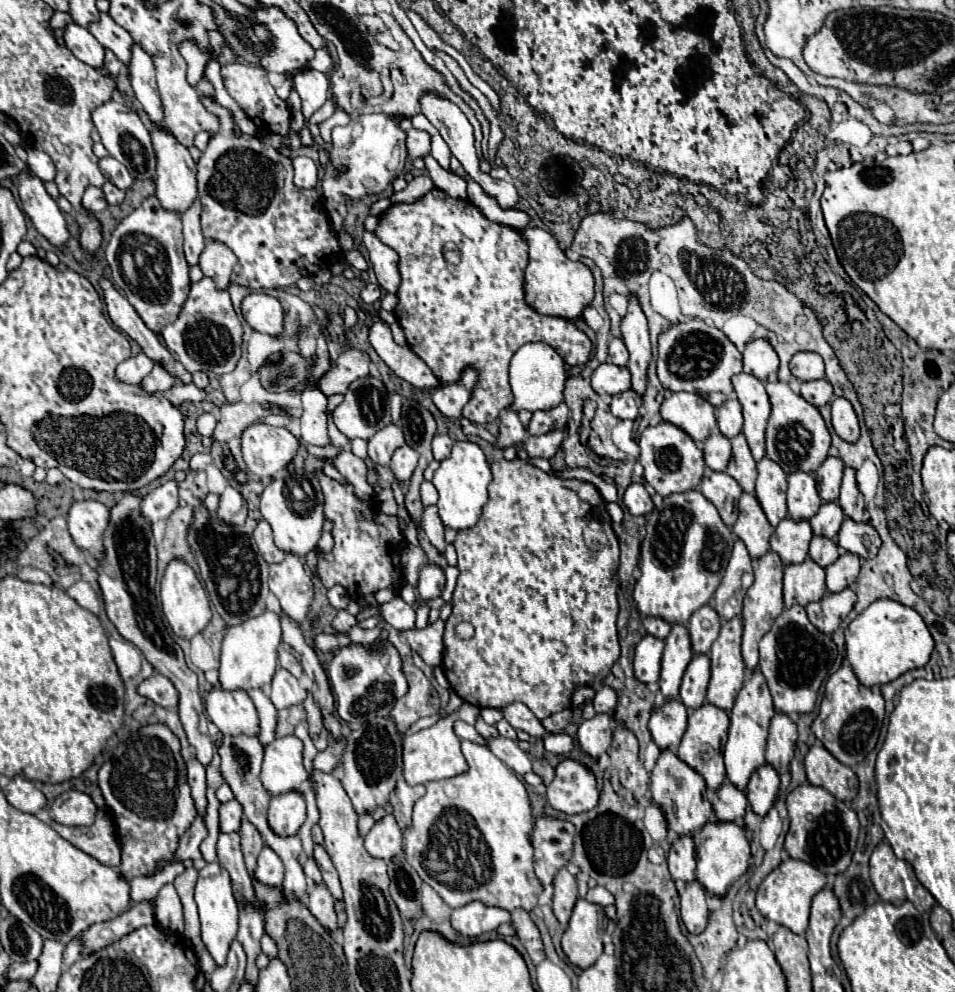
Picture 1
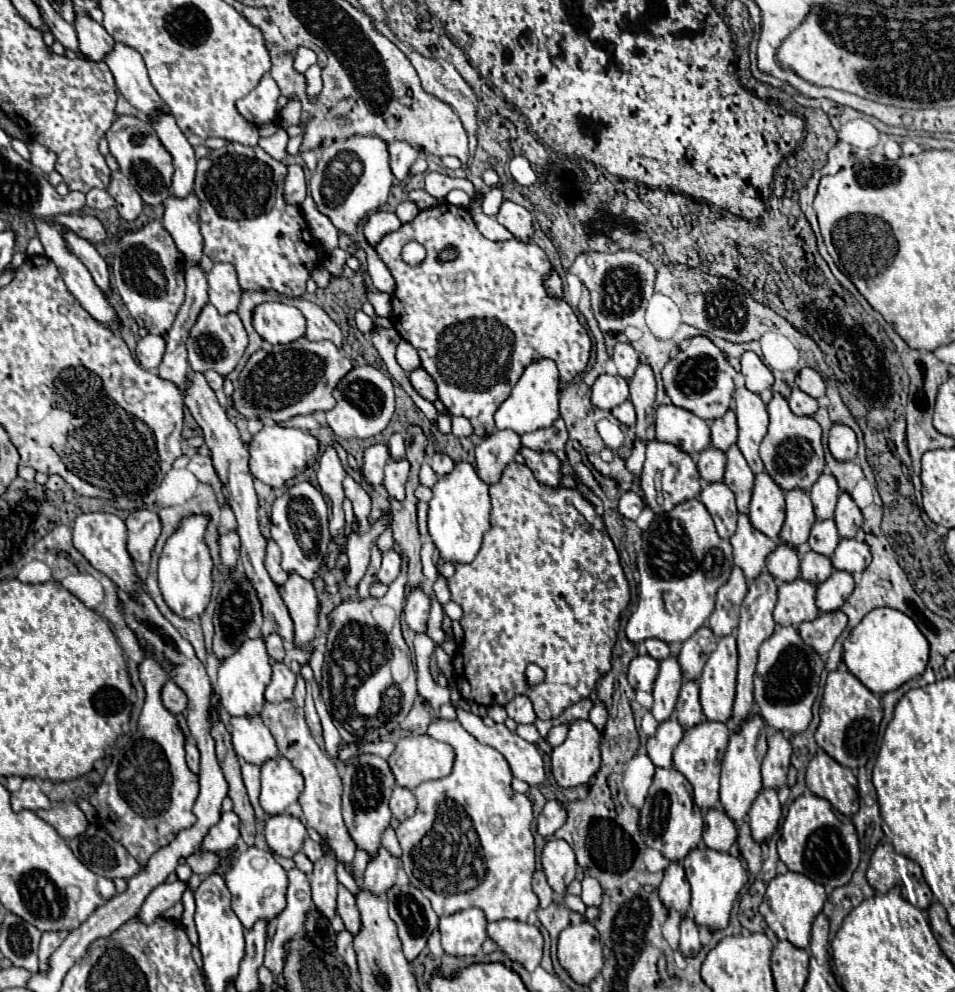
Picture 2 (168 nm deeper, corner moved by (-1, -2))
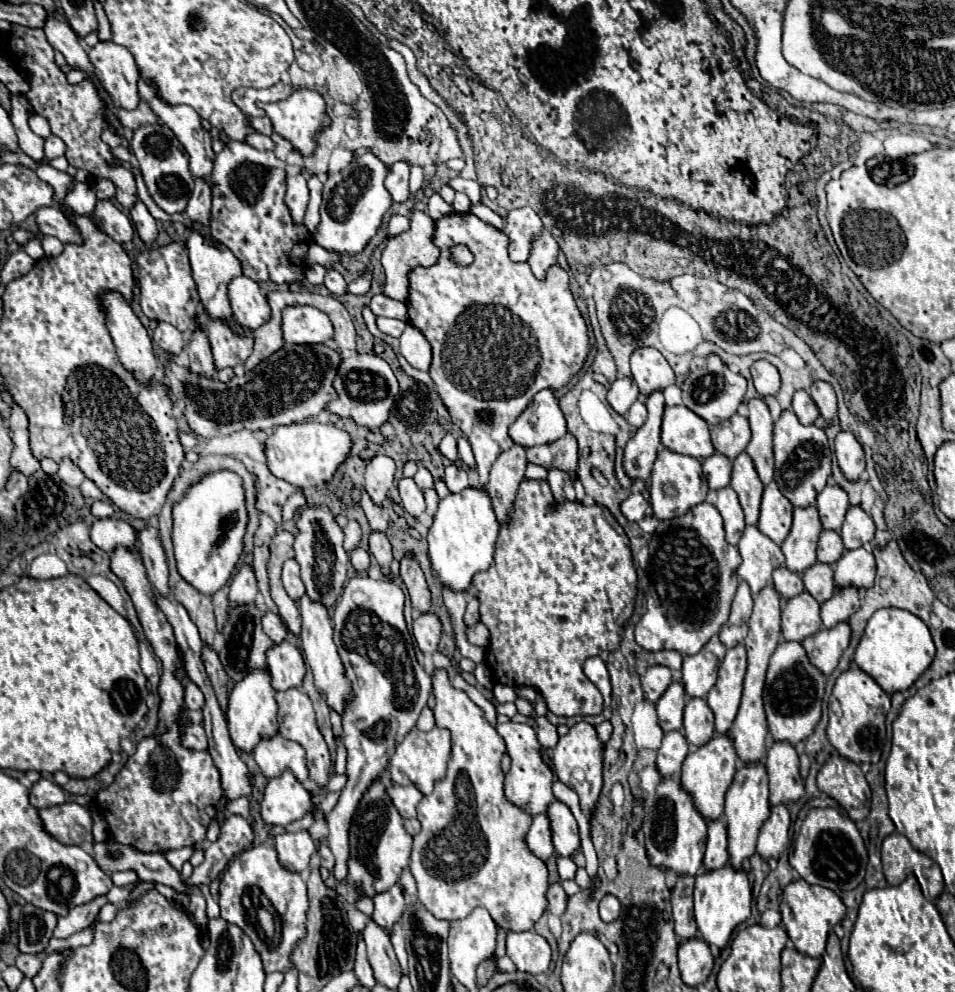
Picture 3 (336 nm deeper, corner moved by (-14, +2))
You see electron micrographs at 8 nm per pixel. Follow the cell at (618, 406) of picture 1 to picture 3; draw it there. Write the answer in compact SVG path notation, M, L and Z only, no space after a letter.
M636 401L636 403L632 403L630 411L626 413L626 421L628 421L632 427L640 427L640 425L646 421L646 415L648 415L646 405L644 405L642 401Z

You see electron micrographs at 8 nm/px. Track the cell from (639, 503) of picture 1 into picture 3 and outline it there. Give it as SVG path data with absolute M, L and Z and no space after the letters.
M632 493L620 507L622 507L622 513L626 515L628 521L640 521L646 515L648 501L640 493Z

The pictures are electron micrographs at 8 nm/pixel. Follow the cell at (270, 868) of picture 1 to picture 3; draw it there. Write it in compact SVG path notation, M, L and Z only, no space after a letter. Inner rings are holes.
M268 843L258 845L258 847L250 847L244 853L240 853L224 871L222 875L222 883L220 883L220 915L228 921L234 923L238 927L244 929L244 933L252 939L256 951L260 953L260 959L264 963L264 971L272 973L272 971L280 971L286 973L290 969L290 953L296 947L296 943L304 937L306 927L306 911L308 911L308 899L306 899L306 883L302 881L300 873L296 871L288 871L280 865L276 849ZM254 891L266 895L266 899L270 901L270 905L274 907L276 915L280 917L282 923L282 931L280 931L280 939L268 939L268 935L262 931L260 923L258 923L258 915L256 915L256 907L254 905L246 905L244 895L254 895Z

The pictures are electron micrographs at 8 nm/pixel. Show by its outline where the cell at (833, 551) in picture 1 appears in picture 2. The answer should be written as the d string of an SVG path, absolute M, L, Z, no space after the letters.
M805 551L801 557L801 579L821 585L833 573L831 559L825 555L815 555L815 551Z

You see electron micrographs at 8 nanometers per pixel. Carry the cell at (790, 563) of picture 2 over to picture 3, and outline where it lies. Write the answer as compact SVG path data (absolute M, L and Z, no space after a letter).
M778 567L774 571L774 587L780 593L782 599L794 597L798 593L804 591L804 583L802 583L802 575L796 575L794 571L788 571L788 567Z

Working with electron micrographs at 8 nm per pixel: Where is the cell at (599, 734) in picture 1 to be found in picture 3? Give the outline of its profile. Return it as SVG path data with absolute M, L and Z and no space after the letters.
M586 721L576 723L568 735L560 737L558 745L554 747L552 761L554 761L554 771L556 771L558 779L578 793L584 813L590 813L594 809L600 789L602 789L602 767L604 767L604 745L598 737L596 727Z

